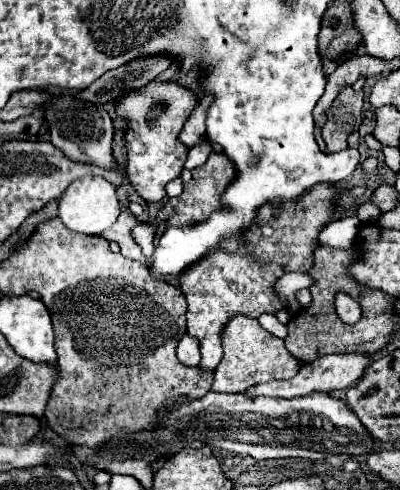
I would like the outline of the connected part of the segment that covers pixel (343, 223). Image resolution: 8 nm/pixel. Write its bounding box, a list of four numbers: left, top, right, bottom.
[319,215,361,249]

